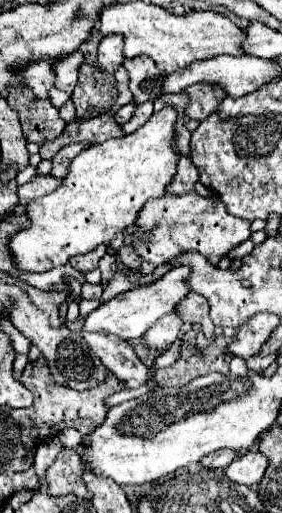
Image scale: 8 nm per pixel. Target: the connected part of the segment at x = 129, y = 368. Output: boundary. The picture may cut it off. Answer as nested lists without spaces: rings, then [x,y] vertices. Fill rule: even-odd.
[[[76,318],[74,322],[66,322],[66,326],[82,334],[86,342],[90,342],[90,348],[94,350],[94,354],[98,354],[98,358],[102,358],[102,362],[110,368],[110,372],[116,374],[122,382],[126,382],[128,388],[138,388],[142,384],[148,384],[152,390],[158,388],[154,380],[146,380],[150,372],[148,366],[140,362],[140,358],[124,338],[116,334],[102,334],[102,332],[84,334],[82,318]]]

